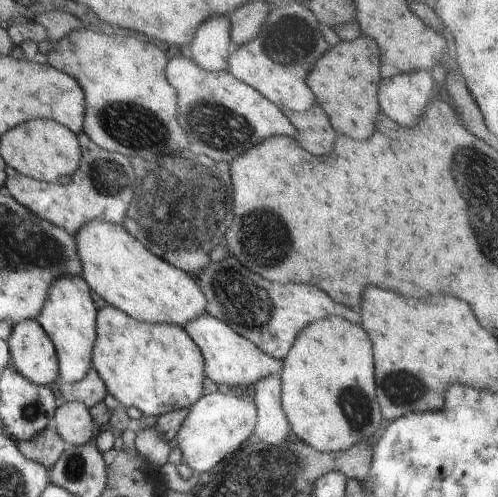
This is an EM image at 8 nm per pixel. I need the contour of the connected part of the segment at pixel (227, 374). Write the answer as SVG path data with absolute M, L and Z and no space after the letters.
M209 313L190 320L184 326L184 330L188 332L188 336L194 340L196 346L200 348L202 356L204 356L205 377L212 380L216 385L226 384L231 389L236 385L248 388L249 385L255 385L256 382L260 381L260 378L282 372L283 360L267 356L250 340L236 334L230 326L213 318Z

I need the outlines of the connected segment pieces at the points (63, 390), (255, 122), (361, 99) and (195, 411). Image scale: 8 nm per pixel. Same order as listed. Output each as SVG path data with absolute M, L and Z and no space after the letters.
M94 368L80 382L60 384L58 394L60 402L80 402L86 408L94 407L103 402L107 396L106 386Z
M185 50L174 51L174 54L169 55L168 60L170 62L166 66L166 78L178 92L178 122L188 136L192 152L206 154L216 162L230 162L236 156L244 154L248 150L248 146L254 146L265 138L284 134L284 136L296 140L296 127L292 126L285 112L263 97L255 88L238 80L230 71L204 70L194 62L194 59Z
M361 35L354 40L344 40L329 46L322 54L320 62L316 62L316 66L306 77L308 88L314 92L316 102L324 108L338 134L364 140L374 132L376 114L380 110L376 98L382 80L378 72L380 62L381 53L378 44L373 39Z
M216 391L203 395L187 410L173 445L180 448L182 462L196 472L212 470L224 458L230 457L242 442L252 438L257 422L257 410L252 397L244 393L222 394Z

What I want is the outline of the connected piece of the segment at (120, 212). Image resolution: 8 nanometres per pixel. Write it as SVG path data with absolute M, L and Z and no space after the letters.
M84 132L78 134L79 147L81 148L81 161L76 172L71 175L72 181L67 184L49 183L41 181L35 178L30 178L25 174L18 173L16 176L8 177L6 180L6 190L10 192L12 198L16 198L22 206L30 208L34 214L38 214L40 218L44 218L48 222L51 222L54 226L63 228L68 234L75 235L80 226L90 222L91 220L103 220L108 222L114 222L114 224L122 224L124 216L126 216L126 210L132 202L132 197L135 191L135 186L138 183L138 176L135 172L134 166L128 162L129 158L122 156L122 154L116 154L116 152L108 152L108 150L102 150L98 148L95 142L92 142L88 135Z

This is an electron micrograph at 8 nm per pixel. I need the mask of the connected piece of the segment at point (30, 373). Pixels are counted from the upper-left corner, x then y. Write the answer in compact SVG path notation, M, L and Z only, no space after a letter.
M36 319L14 325L7 344L11 363L28 382L44 386L57 381L56 350Z

